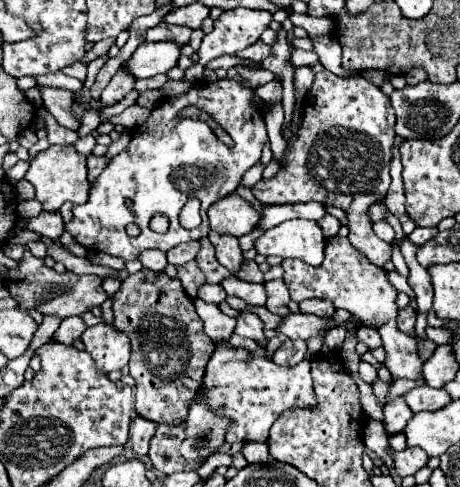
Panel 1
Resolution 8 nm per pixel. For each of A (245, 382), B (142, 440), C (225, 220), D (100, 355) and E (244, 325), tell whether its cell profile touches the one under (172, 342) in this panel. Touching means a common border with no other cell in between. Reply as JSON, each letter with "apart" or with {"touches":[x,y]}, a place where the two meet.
{"A":{"touches":[202,322]},"B":{"touches":[145,418]},"C":"apart","D":{"touches":[128,338]},"E":"apart"}

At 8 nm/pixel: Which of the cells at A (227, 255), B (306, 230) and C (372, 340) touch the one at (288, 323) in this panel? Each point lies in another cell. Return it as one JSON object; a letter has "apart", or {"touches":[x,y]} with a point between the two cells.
{"A":"apart","B":"apart","C":"apart"}

